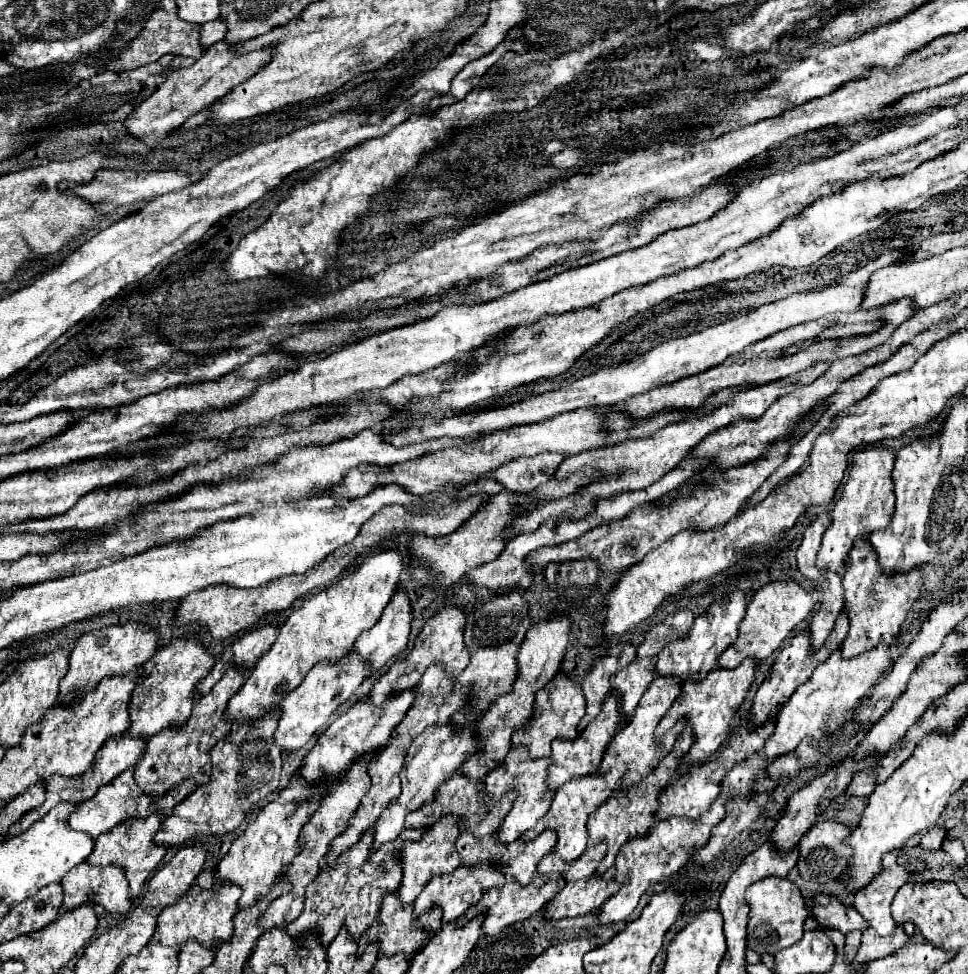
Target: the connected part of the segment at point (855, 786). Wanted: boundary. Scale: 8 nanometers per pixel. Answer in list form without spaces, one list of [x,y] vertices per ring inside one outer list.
[[[875,765],[869,767],[867,771],[857,773],[857,775],[853,777],[851,785],[847,787],[847,791],[849,791],[851,795],[855,795],[855,797],[869,797],[871,791],[875,789],[873,783],[871,783],[871,777],[875,777]]]

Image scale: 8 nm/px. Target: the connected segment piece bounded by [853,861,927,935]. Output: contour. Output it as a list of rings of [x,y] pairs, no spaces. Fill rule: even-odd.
[[[923,861],[893,865],[891,869],[883,869],[867,887],[859,889],[853,899],[853,907],[863,915],[863,919],[873,927],[879,935],[889,935],[895,929],[895,921],[891,917],[891,901],[897,889],[909,881],[911,875],[919,875],[927,869]]]

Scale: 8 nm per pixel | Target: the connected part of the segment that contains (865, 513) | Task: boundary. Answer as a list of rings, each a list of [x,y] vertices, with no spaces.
[[[867,447],[853,455],[849,479],[843,487],[841,499],[833,507],[833,513],[831,513],[833,521],[825,531],[821,549],[817,553],[819,569],[843,573],[845,571],[843,559],[849,555],[855,539],[859,535],[869,535],[881,527],[887,527],[893,505],[895,505],[893,479],[891,479],[893,465],[895,465],[895,451],[889,451],[885,447]]]

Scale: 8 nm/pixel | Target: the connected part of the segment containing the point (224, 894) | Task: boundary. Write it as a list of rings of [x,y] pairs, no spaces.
[[[219,881],[219,887],[203,889],[197,883],[191,885],[191,889],[175,901],[175,905],[165,907],[159,913],[159,923],[157,923],[157,933],[159,933],[159,943],[163,945],[179,945],[185,943],[187,939],[195,937],[199,943],[207,947],[219,947],[233,935],[233,917],[239,913],[239,897],[241,889],[239,885],[231,881]]]

